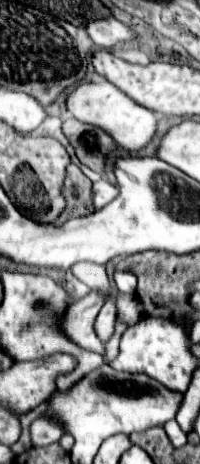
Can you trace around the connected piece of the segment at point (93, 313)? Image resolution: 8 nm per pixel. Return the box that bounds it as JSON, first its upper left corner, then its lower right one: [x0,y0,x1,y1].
[62,290,106,358]

